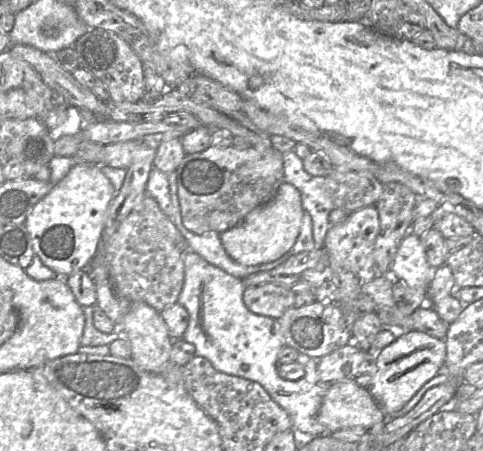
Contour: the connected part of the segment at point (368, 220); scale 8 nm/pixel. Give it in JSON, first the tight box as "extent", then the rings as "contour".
{"extent":[324,205,379,283],"contour":[[[375,205],[351,212],[343,222],[330,225],[324,241],[329,260],[353,272],[362,283],[378,278],[373,252],[379,228],[379,214]]]}

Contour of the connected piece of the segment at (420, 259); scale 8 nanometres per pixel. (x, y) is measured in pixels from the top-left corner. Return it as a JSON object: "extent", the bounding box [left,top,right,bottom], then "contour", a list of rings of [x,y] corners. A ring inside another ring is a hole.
{"extent":[392,231,433,288],"contour":[[[409,231],[394,256],[392,278],[412,288],[428,288],[433,271],[420,238]]]}

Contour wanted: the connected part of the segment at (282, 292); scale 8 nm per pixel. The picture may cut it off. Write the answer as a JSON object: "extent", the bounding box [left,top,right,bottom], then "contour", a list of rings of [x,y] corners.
{"extent":[243,283,295,319],"contour":[[[274,283],[246,286],[243,292],[243,302],[252,313],[273,319],[293,306],[295,298],[293,291]]]}

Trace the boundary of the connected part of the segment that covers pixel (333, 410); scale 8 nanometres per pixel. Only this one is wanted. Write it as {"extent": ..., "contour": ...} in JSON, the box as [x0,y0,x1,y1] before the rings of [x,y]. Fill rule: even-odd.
{"extent":[318,380,386,433],"contour":[[[352,380],[328,384],[318,412],[318,421],[329,433],[354,427],[369,430],[386,420],[386,413],[369,388]]]}

